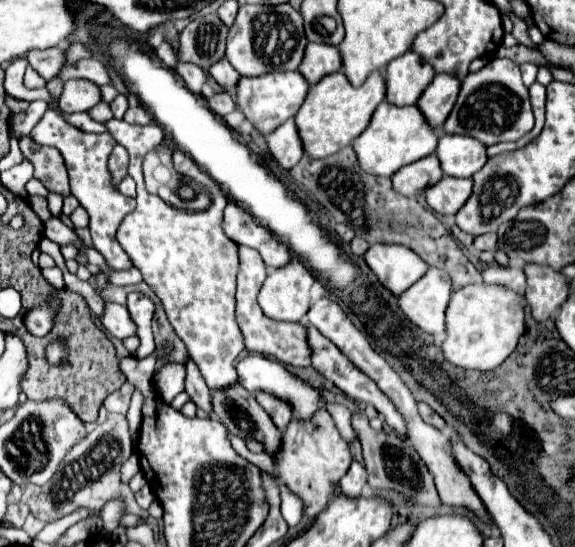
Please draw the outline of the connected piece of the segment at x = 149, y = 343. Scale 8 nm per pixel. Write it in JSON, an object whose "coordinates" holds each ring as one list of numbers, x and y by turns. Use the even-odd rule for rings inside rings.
{"coordinates":[[133,292,127,298,127,308,131,312,133,322,137,324,137,336,140,340,140,346,132,356,136,359,142,359,155,350,153,332,151,332,151,318,153,318,153,312,155,312,155,304,145,294]]}

